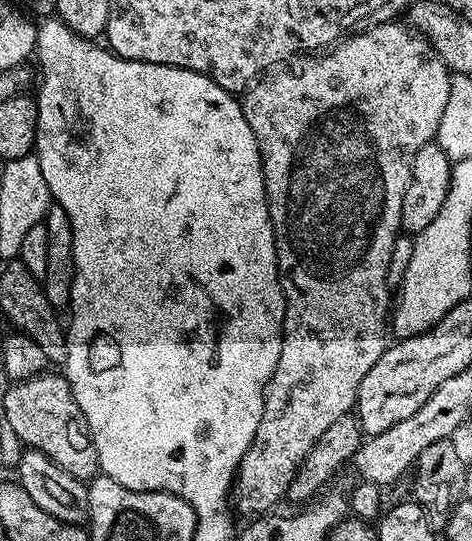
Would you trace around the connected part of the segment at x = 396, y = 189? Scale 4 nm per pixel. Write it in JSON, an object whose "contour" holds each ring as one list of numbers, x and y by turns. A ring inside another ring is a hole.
{"contour":[[378,22,357,34,351,34,341,42,333,45,321,54,306,54,293,65,291,72,278,70,266,74,250,85,241,97,242,113,252,126,252,134,258,143,258,153,262,159,262,177,266,187,266,201,270,207,270,221,274,231,274,249,278,259,278,280,282,284,282,297,286,303,286,317,282,323,282,349,280,362,276,362,274,376,266,387,264,414,260,418,260,426,256,426,256,438,252,438,252,446,244,454,232,489,232,504,235,509,246,515,246,518,258,518,269,513,278,503,286,500,288,486,292,486,292,478,296,478,296,470,304,462,308,450,316,446,320,434,332,426,342,416,351,415,358,402,360,382,364,382,364,374,376,366,376,358,384,354,388,347,388,317,392,312,392,292,388,287,386,275,388,262,392,258,394,240,400,234,400,202,404,202,404,190,408,190,410,181,410,163,416,158,416,150,420,146,431,143,440,126,440,118,444,106,448,103,451,73,446,63,439,58,438,52,419,33,411,30,405,23]]}

